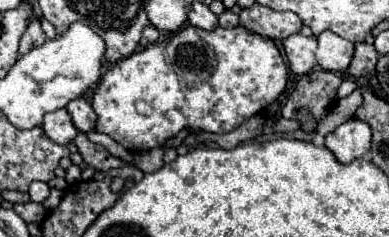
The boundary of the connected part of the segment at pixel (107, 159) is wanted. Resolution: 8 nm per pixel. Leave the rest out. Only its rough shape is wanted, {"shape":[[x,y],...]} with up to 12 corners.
{"shape":[[83,132],[73,142],[83,160],[107,172],[125,166],[103,146],[89,142]]}

